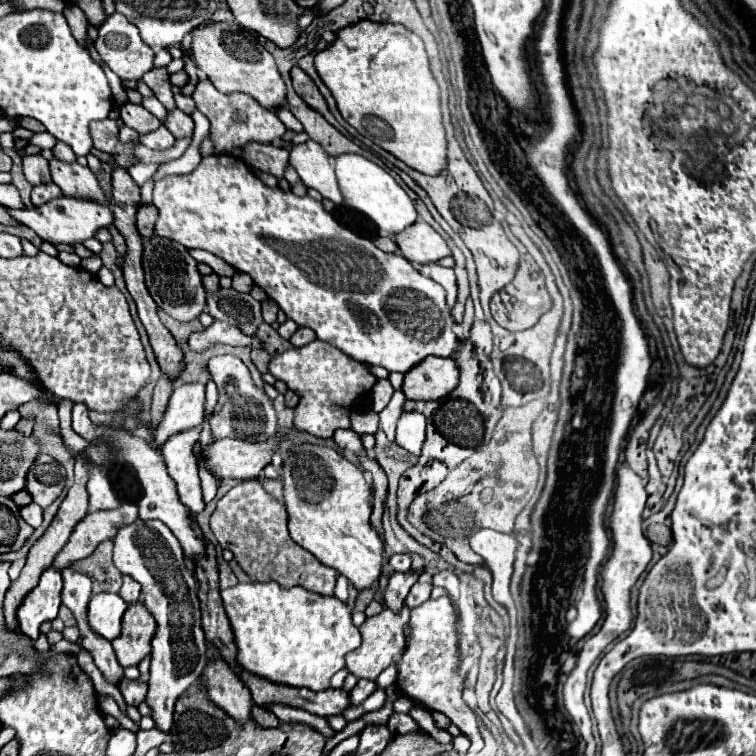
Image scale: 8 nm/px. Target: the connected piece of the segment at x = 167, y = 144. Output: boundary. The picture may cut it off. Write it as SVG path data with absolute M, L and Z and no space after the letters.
M162 125L160 129L148 133L148 135L142 135L140 141L148 147L148 149L154 149L154 151L164 151L164 149L170 149L174 145L174 137L172 133Z

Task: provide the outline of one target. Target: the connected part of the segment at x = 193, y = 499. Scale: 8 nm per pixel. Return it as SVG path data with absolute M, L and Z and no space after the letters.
M202 425L196 429L186 429L162 445L162 457L166 461L170 477L176 481L180 503L184 503L192 513L200 513L206 507L200 491L198 461L194 455L194 445L200 437L200 431Z

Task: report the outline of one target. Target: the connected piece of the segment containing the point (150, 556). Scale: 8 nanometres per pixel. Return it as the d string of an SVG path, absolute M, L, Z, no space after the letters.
M140 521L118 531L114 537L114 565L120 573L134 577L141 585L144 605L152 609L158 623L152 639L152 661L146 705L150 707L154 727L170 733L174 703L180 693L196 683L206 667L206 637L200 625L200 603L196 597L196 579L186 567L182 547L174 533L162 521Z

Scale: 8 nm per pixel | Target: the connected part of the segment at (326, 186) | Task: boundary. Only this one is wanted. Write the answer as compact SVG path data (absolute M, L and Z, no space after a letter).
M306 141L302 145L296 145L290 149L290 165L298 171L300 179L322 193L322 197L330 199L332 203L340 205L344 201L344 195L340 193L336 173L332 169L332 157L316 143Z

